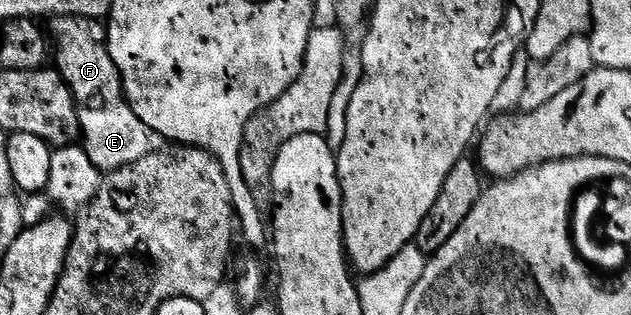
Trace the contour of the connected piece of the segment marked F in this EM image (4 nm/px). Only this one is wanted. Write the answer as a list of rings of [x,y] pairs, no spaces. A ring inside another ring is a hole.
[[[54,16],[50,24],[50,36],[54,41],[54,67],[66,86],[70,86],[77,102],[88,106],[93,102],[119,101],[124,94],[124,83],[118,66],[114,66],[114,58],[110,58],[107,27],[100,20],[81,16]]]

